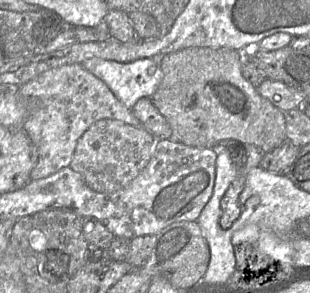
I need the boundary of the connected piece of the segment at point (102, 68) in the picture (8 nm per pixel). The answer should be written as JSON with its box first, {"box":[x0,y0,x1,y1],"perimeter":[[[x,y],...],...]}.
{"box":[82,58,163,109],"perimeter":[[[92,58],[84,61],[82,65],[102,80],[129,109],[140,98],[151,98],[163,78],[157,58],[142,58],[131,62]]]}

